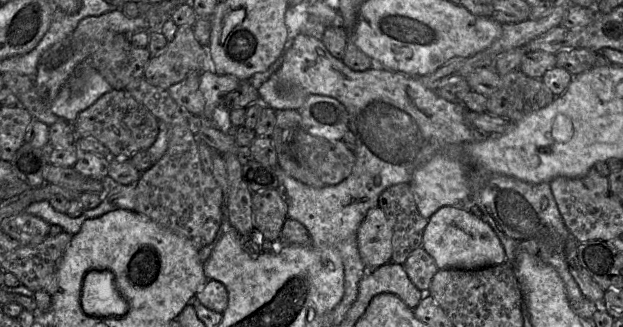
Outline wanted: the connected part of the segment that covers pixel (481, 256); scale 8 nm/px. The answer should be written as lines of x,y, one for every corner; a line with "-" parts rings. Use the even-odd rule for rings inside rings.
445,206
436,211
428,219
422,248
433,257
438,269
477,270
507,260
504,247
491,226
464,206

